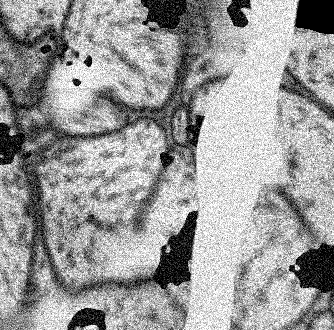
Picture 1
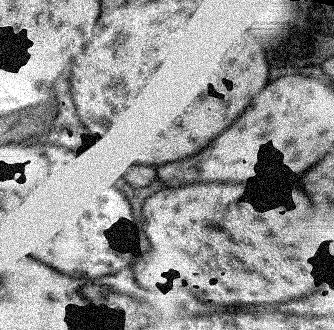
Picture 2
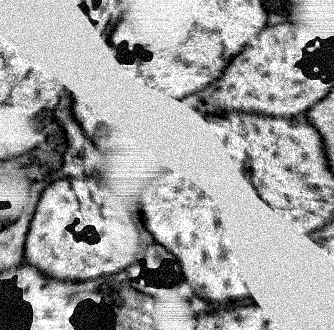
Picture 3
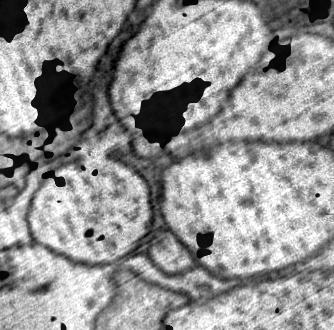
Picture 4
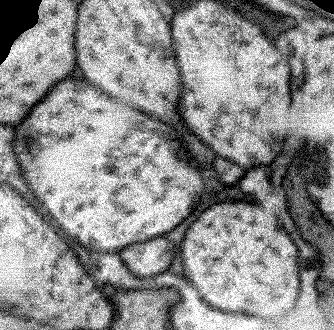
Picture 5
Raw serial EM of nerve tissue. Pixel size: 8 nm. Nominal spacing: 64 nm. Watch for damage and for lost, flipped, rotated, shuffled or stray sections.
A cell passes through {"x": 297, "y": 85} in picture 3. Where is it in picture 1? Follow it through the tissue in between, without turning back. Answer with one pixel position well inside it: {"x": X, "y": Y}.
{"x": 266, "y": 276}

